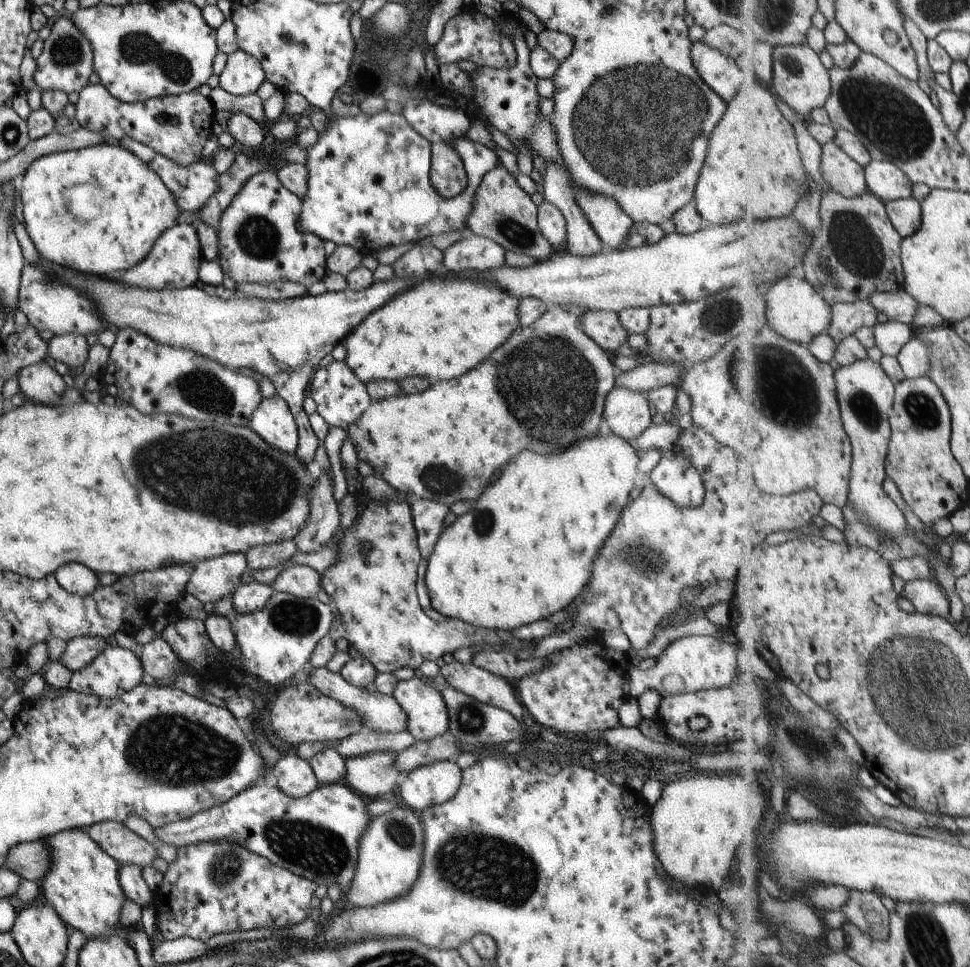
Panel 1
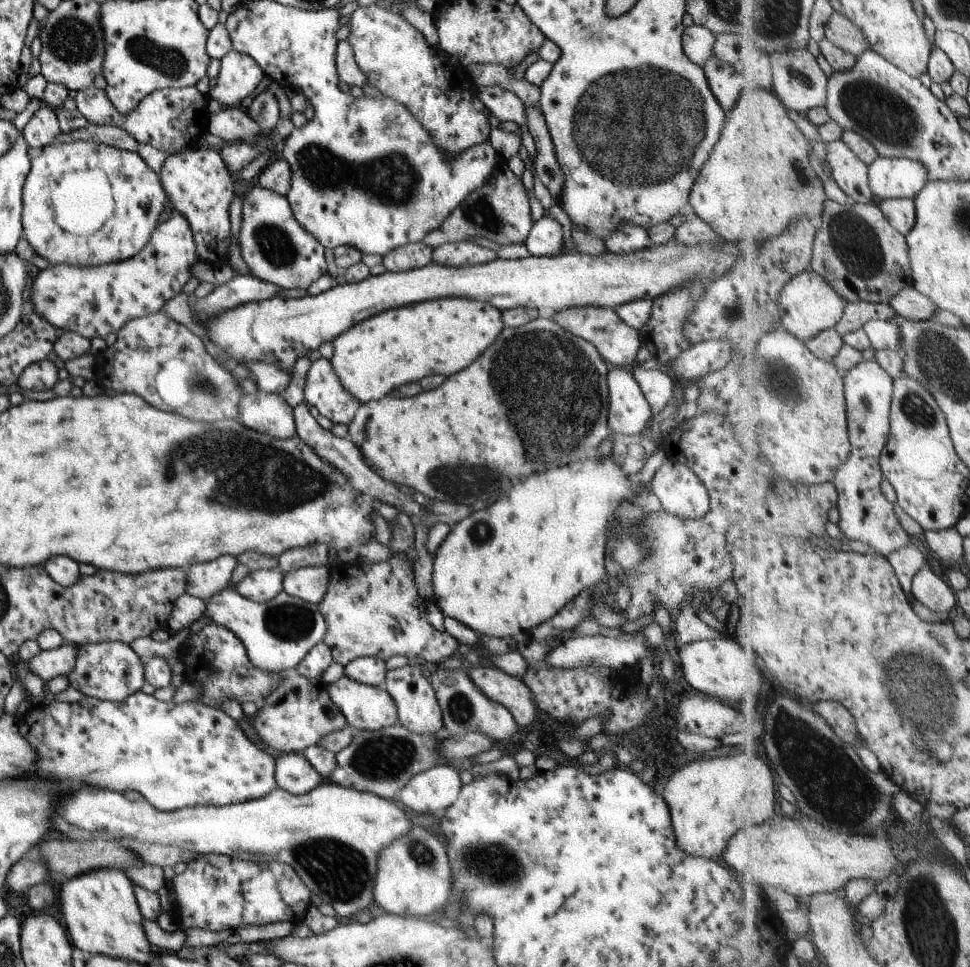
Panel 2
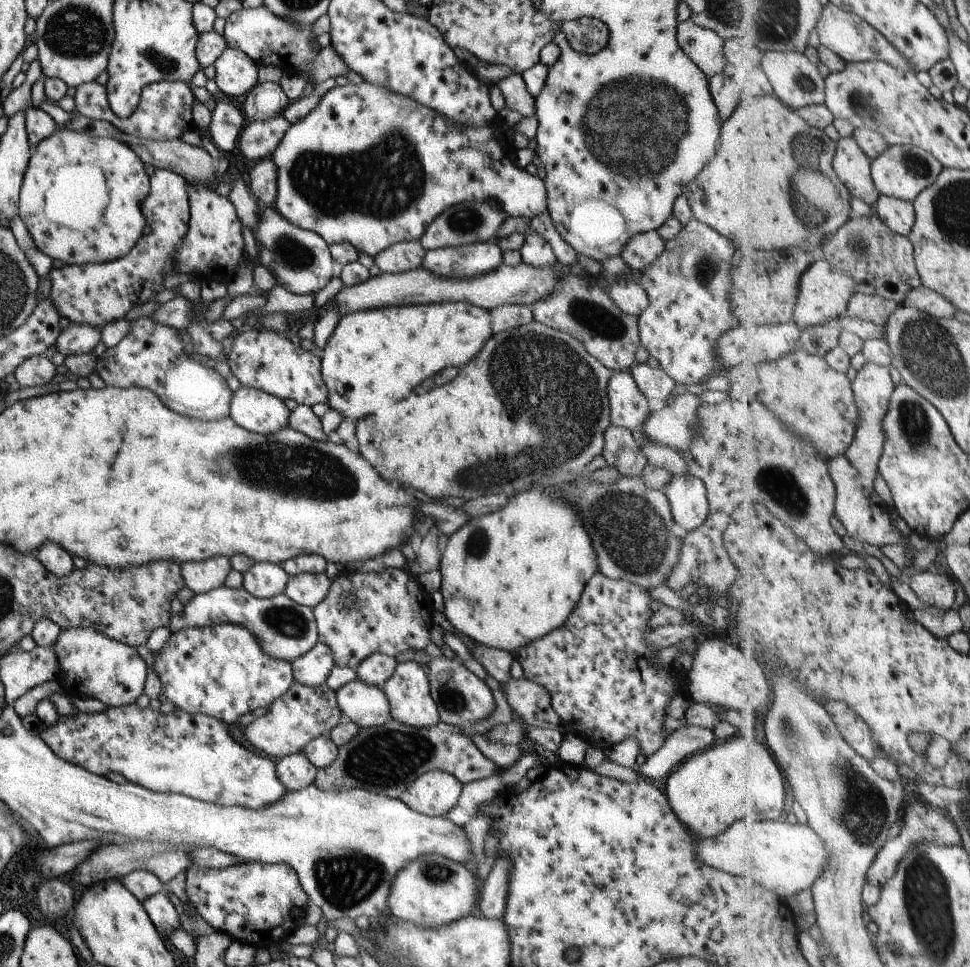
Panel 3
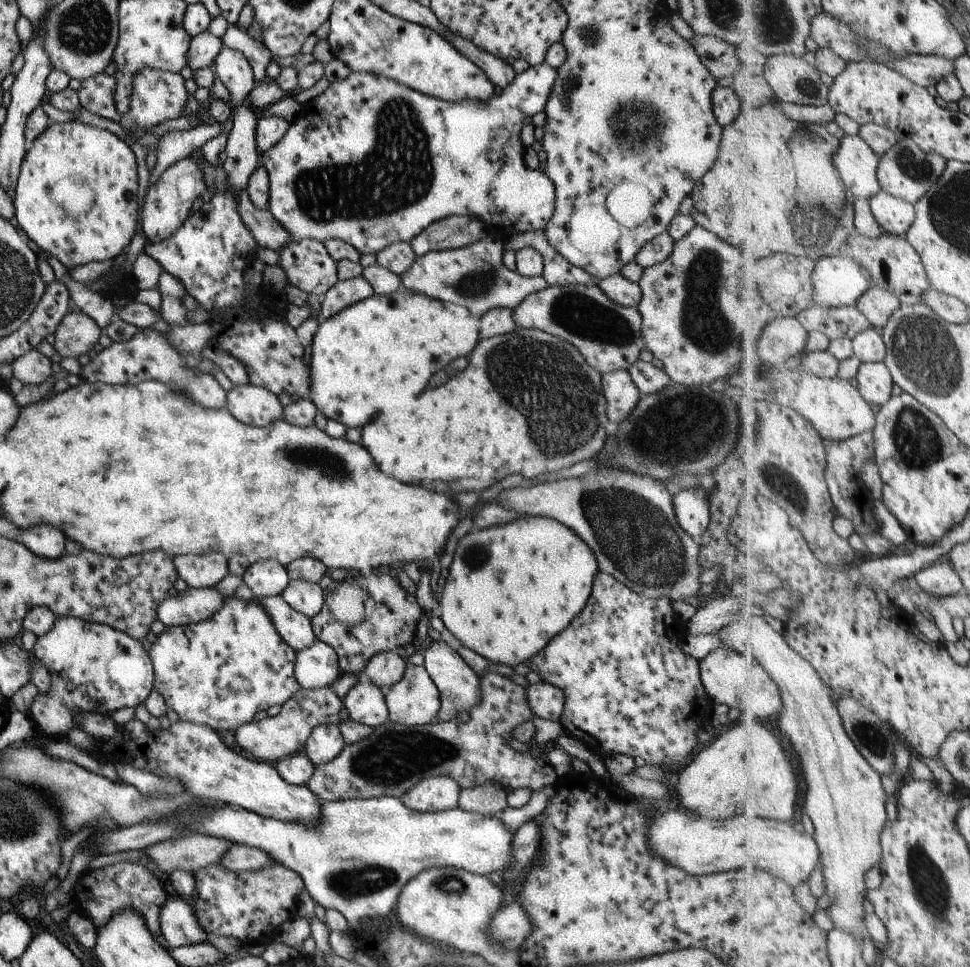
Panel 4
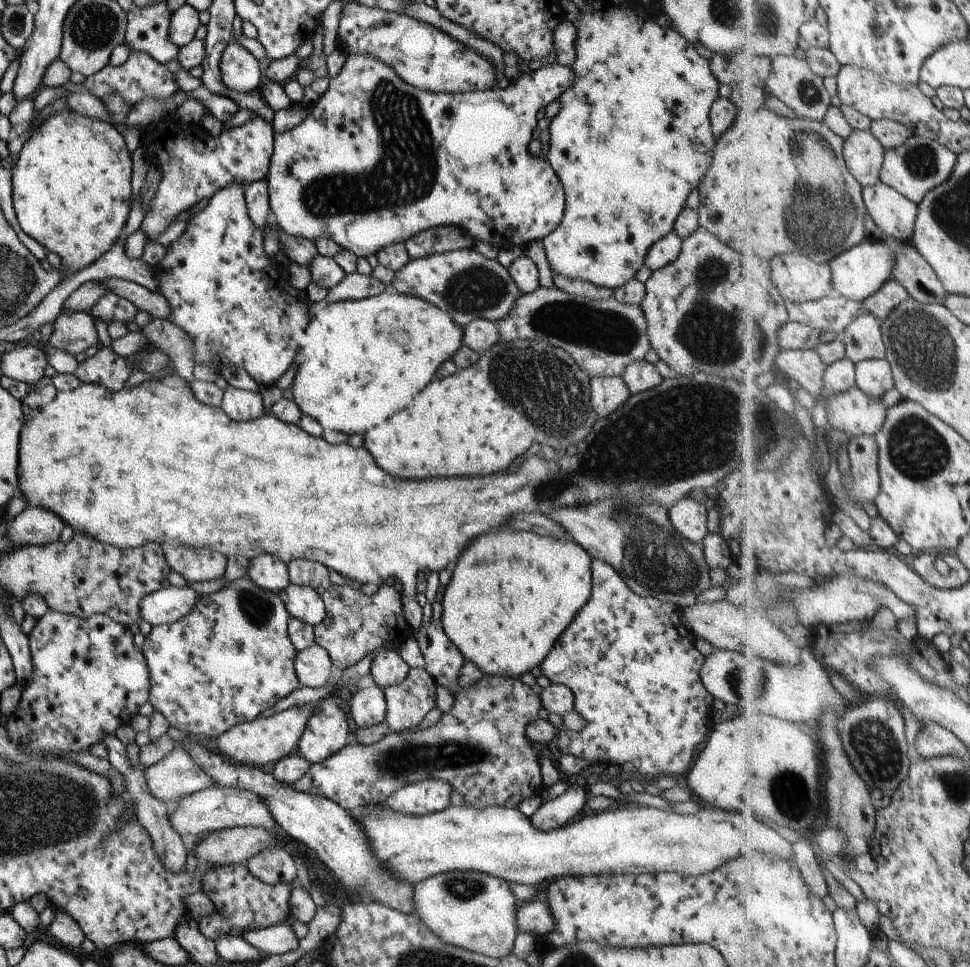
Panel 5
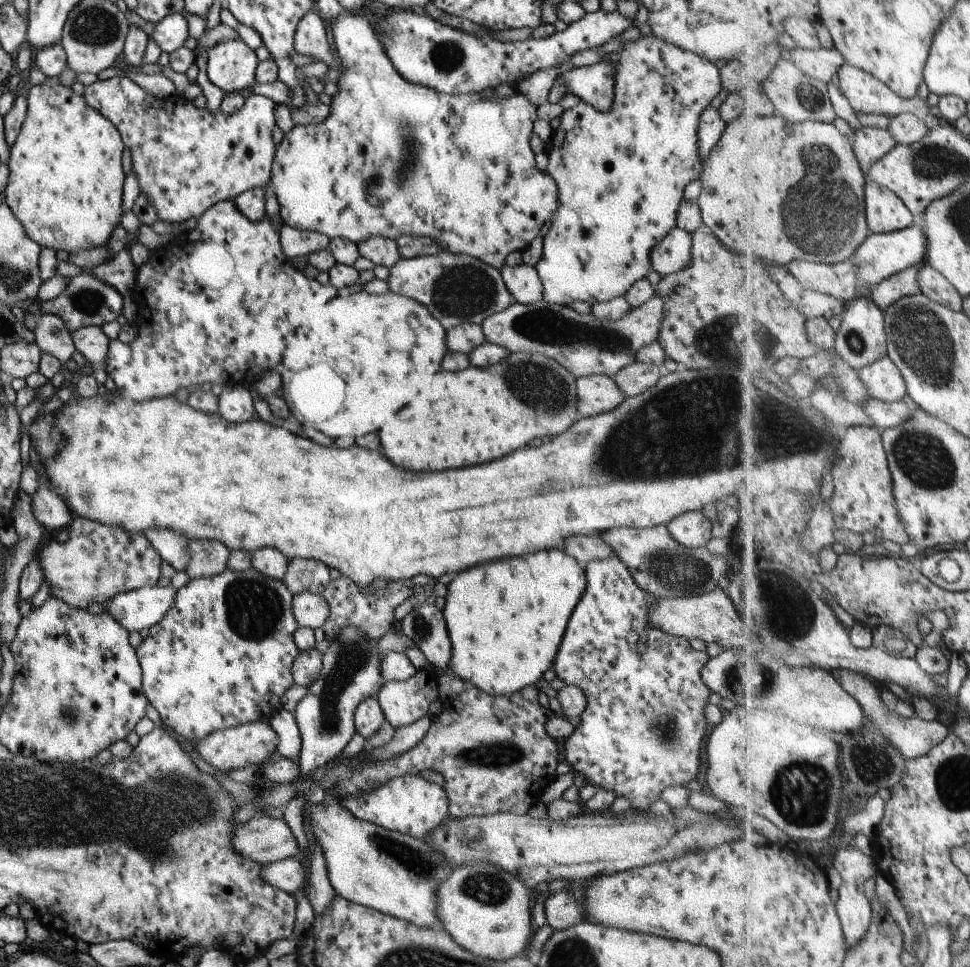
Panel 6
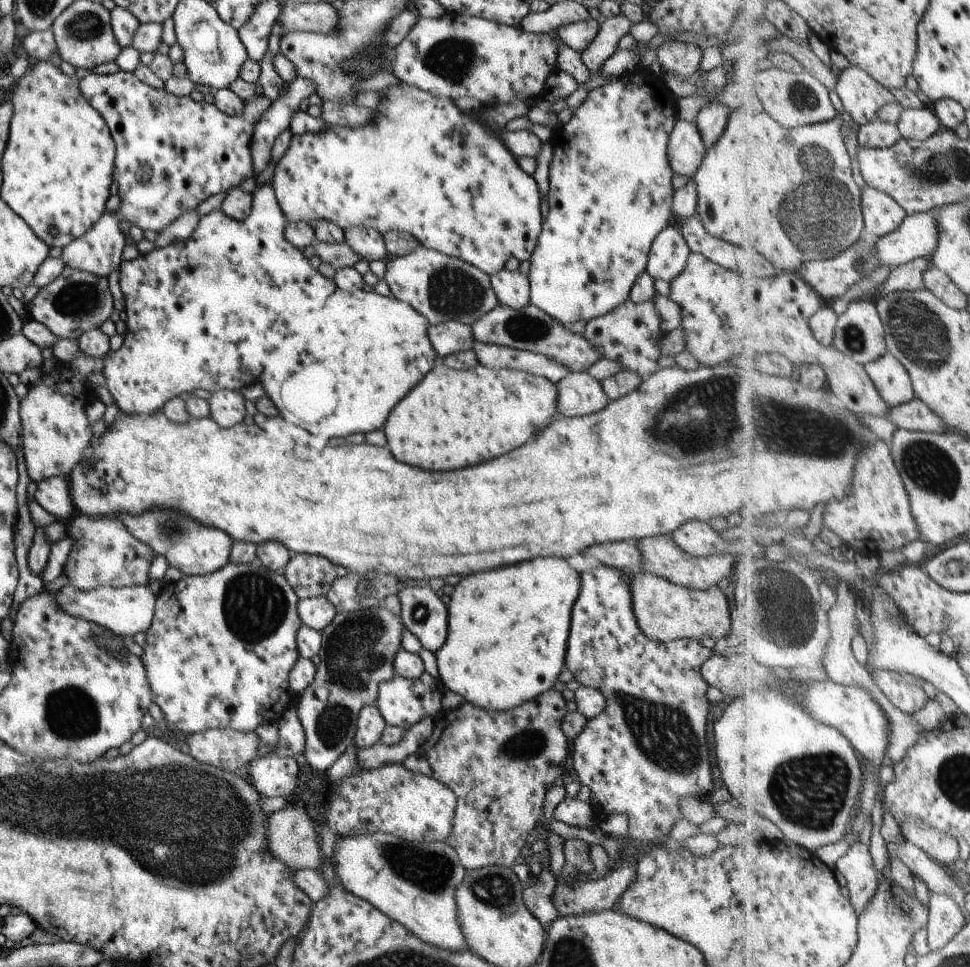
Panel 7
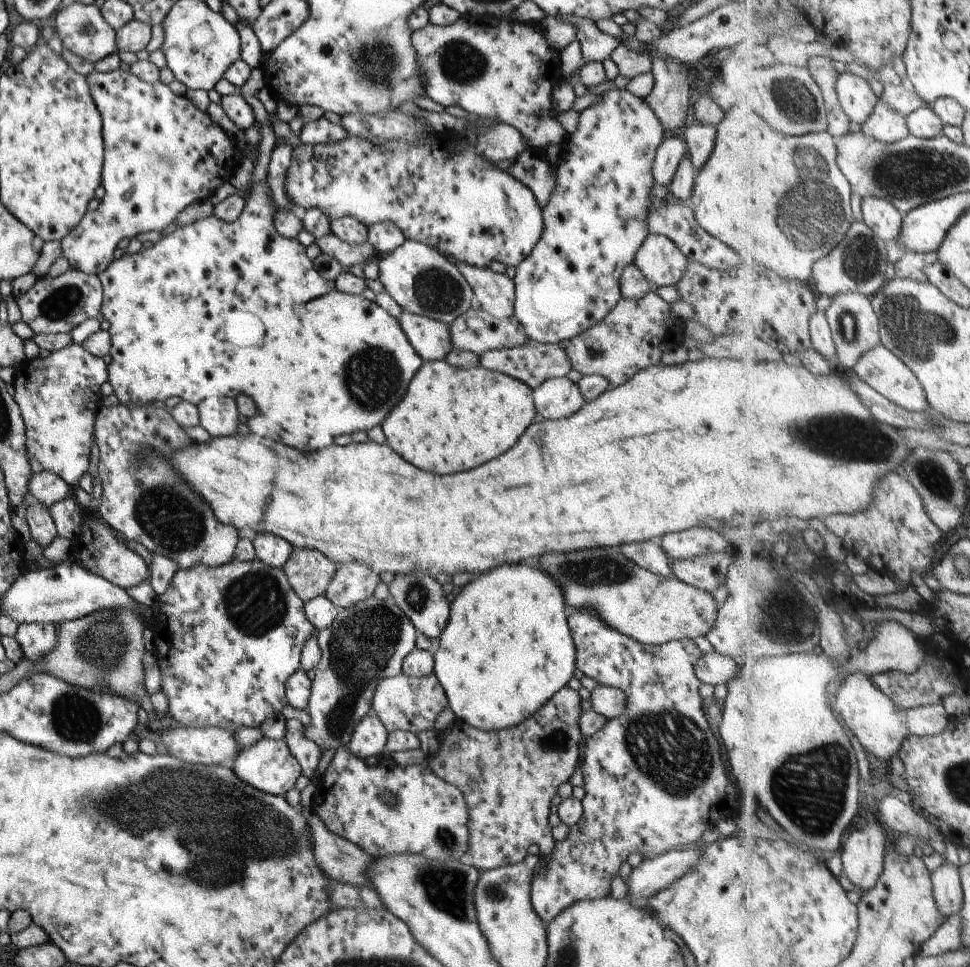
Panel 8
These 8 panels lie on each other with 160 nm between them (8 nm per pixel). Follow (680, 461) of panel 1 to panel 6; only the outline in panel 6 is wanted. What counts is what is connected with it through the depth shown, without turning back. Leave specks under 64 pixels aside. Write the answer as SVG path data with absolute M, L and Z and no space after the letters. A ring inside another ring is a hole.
M685 512L667 524L669 535L683 548L704 548L713 537L712 525L701 512Z

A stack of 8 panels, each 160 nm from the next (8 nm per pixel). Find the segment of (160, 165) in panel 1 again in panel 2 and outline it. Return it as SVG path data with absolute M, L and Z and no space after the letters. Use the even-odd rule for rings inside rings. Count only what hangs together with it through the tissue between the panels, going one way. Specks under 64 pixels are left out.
M217 148L179 151L167 156L159 168L158 177L168 203L181 213L190 226L198 260L208 263L213 270L227 265L229 218L227 207L233 196L234 183L221 160Z

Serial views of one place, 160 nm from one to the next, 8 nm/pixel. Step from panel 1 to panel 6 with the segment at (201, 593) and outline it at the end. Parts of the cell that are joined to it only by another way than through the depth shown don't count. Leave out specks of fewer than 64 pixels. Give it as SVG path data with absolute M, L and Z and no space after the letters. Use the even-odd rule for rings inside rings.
M145 530L143 536L151 544L151 548L172 570L184 572L189 579L199 579L221 574L226 568L229 550L217 540L189 540L171 530Z

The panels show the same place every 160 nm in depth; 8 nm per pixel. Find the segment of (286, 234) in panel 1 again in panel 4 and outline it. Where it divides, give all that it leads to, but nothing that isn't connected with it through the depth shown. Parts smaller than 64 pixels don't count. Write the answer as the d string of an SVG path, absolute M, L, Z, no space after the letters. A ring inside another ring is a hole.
M305 239L299 242L288 242L287 246L279 250L278 256L279 260L274 263L283 270L288 283L307 294L324 294L338 281L336 263L325 251L323 243L317 240Z

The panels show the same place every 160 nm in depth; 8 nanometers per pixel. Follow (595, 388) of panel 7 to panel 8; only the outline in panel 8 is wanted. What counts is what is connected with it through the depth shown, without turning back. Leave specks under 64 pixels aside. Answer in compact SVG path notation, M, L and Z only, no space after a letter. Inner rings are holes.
M554 377L543 380L531 392L533 408L543 418L565 418L583 405L583 396L574 384L566 377Z

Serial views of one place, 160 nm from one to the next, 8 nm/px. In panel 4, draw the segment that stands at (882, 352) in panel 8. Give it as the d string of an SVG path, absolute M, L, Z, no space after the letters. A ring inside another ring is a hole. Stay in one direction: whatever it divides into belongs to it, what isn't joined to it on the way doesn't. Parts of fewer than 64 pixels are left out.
M884 361L862 363L856 380L856 388L869 404L881 408L893 397L894 379Z

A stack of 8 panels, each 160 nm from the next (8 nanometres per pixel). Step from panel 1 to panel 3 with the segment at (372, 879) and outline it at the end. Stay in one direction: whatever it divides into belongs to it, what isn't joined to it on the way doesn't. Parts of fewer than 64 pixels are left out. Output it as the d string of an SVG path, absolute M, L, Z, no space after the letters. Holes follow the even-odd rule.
M426 854L409 861L394 874L386 898L393 919L401 919L422 927L446 925L459 917L474 913L479 884L466 865L438 854Z

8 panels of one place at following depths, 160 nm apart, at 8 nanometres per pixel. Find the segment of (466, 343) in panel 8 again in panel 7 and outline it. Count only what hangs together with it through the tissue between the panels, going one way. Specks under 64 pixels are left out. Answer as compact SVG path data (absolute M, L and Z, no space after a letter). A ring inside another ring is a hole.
M526 305L519 310L511 310L505 306L498 306L489 310L483 316L479 316L469 328L474 342L479 344L495 344L508 348L543 354L547 358L553 358L555 362L561 362L571 372L587 372L588 368L599 361L601 354L591 348L591 344L581 336L573 334L570 326L561 326L553 318L547 318L547 314L539 312L535 306Z

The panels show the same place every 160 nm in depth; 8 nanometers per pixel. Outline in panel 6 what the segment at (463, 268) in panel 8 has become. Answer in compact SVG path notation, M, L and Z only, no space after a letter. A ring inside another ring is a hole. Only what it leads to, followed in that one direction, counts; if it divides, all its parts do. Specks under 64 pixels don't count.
M529 264L501 266L501 280L512 300L519 304L531 304L542 299L541 282L534 267Z

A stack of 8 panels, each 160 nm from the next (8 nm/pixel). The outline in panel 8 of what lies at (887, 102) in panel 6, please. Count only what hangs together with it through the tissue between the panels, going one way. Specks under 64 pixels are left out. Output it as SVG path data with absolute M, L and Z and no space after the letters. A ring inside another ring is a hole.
M845 71L838 78L836 92L849 119L861 126L869 120L878 106L877 94L873 92L865 76Z

